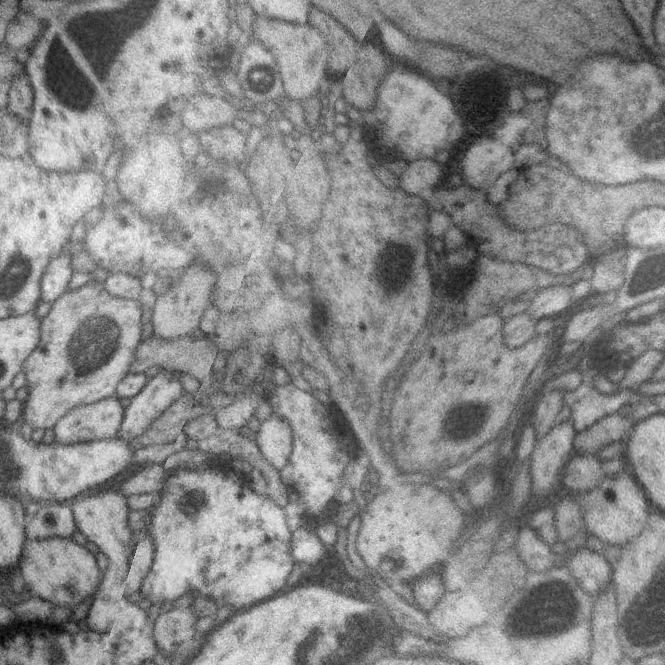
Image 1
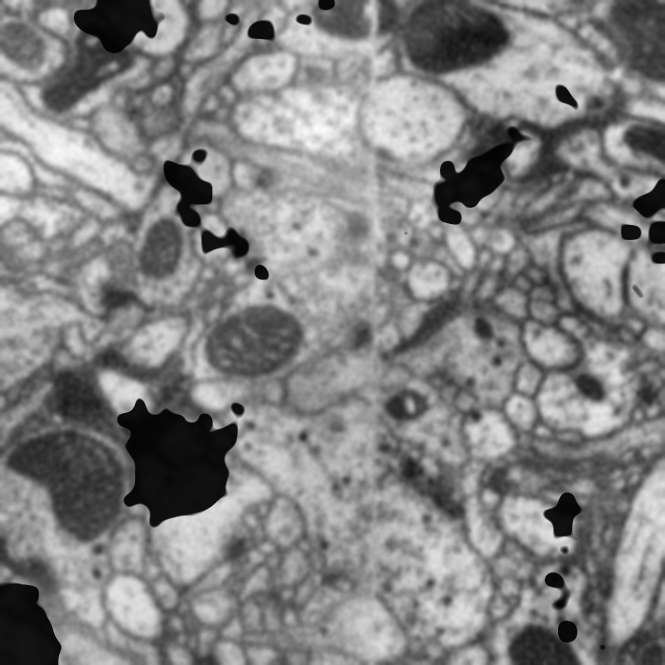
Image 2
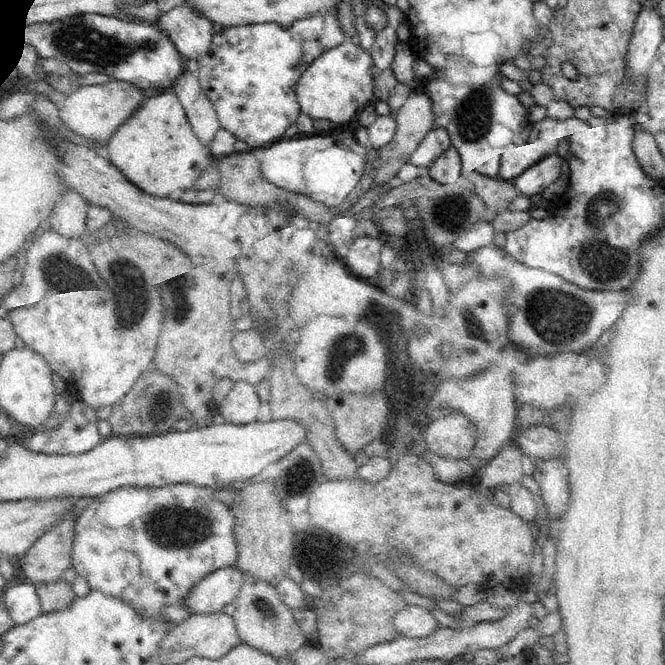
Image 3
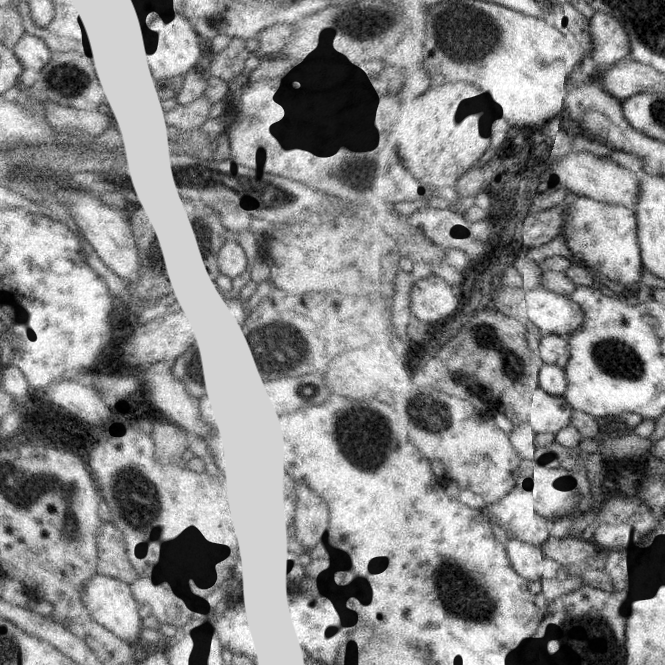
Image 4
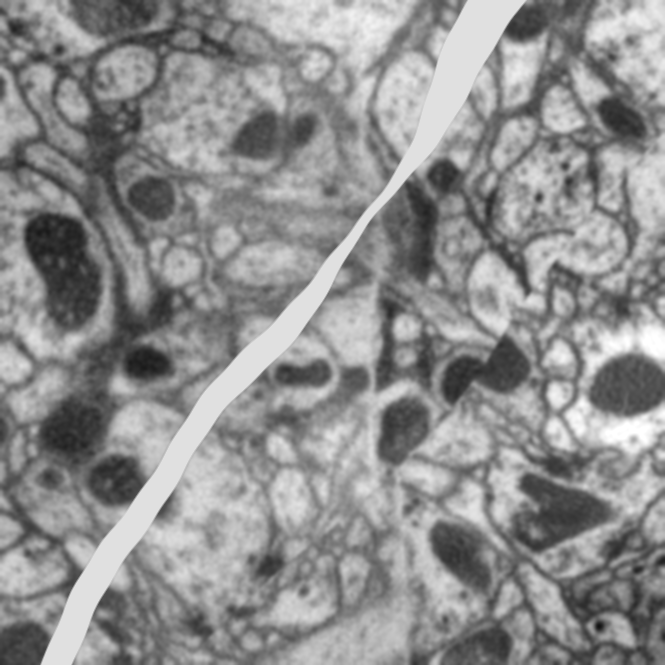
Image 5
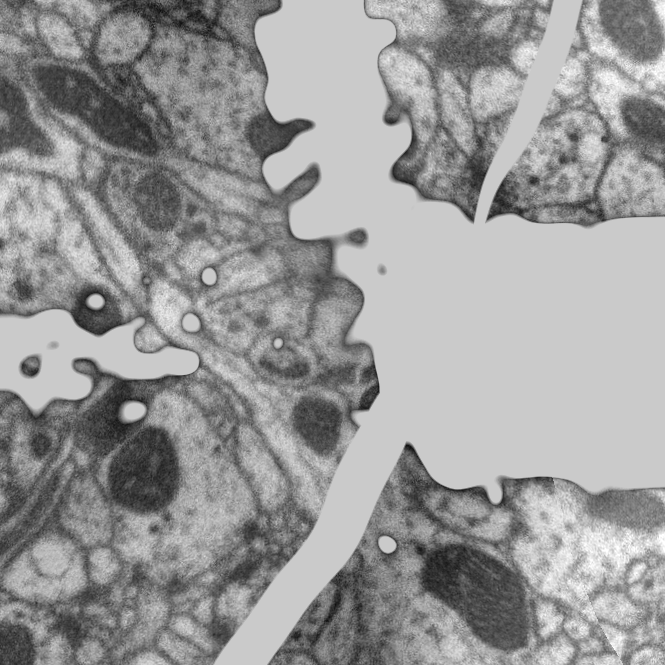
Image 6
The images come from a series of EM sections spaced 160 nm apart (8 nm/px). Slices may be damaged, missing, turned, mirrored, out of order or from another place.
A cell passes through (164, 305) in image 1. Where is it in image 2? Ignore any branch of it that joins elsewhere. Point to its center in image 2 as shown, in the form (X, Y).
(490, 435)

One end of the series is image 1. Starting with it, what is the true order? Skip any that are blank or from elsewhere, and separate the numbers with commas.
1, 2, 4, 6, 5, 3

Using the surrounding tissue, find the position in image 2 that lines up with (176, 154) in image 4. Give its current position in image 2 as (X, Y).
(160, 141)

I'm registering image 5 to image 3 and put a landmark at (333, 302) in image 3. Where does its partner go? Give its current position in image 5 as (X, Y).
(346, 326)

